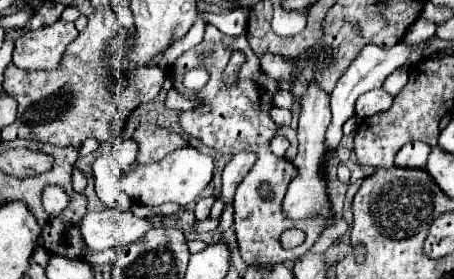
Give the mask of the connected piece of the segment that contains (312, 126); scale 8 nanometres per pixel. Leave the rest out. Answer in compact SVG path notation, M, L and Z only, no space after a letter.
M315 84L309 86L305 96L301 96L301 116L299 116L299 150L293 160L293 166L297 170L297 176L289 182L287 194L283 198L283 212L291 220L309 220L309 218L321 218L325 222L325 228L329 226L333 218L331 198L329 198L329 178L327 178L327 166L325 156L329 152L329 146L325 144L325 132L329 128L329 94L317 88Z

